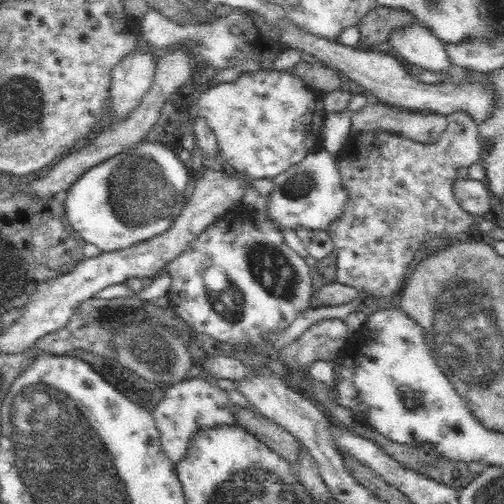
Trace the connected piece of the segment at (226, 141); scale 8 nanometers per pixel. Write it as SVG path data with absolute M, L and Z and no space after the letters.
M290 71L241 72L233 82L221 82L200 94L198 115L206 119L216 135L220 147L220 161L234 167L237 172L257 178L274 178L294 164L299 164L307 155L323 148L323 124L325 119L322 94L310 89L298 75Z

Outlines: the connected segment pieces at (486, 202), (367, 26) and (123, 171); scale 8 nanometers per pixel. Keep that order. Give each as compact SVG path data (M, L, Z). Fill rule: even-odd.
M458 179L452 184L452 191L460 206L464 207L471 215L488 217L492 208L492 195L486 187L486 182L474 179Z
M377 7L358 22L357 27L361 34L360 44L369 48L374 44L380 46L384 42L388 43L390 34L396 28L404 28L404 26L410 26L416 22L416 17L408 10Z
M145 139L145 143L139 148L128 146L125 150L115 156L112 156L109 160L93 166L90 170L87 170L80 178L78 178L78 180L76 180L76 182L74 182L74 184L66 190L67 196L64 200L64 213L66 213L68 221L70 221L70 226L74 230L78 231L78 234L85 240L86 243L90 242L90 244L95 244L98 248L100 248L100 250L106 252L112 252L112 250L122 250L122 248L128 248L128 246L144 242L144 240L148 240L148 238L156 236L156 234L160 234L160 232L166 232L166 230L172 226L172 222L174 222L178 214L180 214L184 204L186 204L190 198L192 184L189 179L190 171L186 169L184 163L178 159L178 156L174 153L172 148L164 146L164 144L160 144L158 140L156 142L149 142Z

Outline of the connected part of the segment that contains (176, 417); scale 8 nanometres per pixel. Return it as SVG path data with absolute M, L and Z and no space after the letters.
M193 372L186 380L176 381L168 388L166 396L152 410L152 416L160 433L163 451L168 455L174 467L186 456L188 442L194 438L198 430L214 428L222 424L237 424L236 417L229 408L230 404L228 392L222 390L216 382L206 381L205 376L198 372Z

